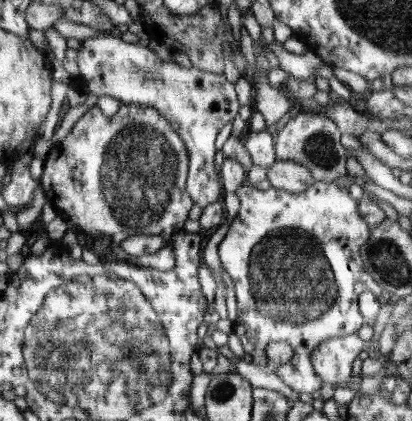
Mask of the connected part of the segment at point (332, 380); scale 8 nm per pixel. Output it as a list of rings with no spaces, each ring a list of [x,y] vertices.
[[[357,333],[334,337],[317,346],[312,352],[311,363],[316,375],[335,387],[347,386],[352,376],[353,362],[366,349],[366,343]]]

